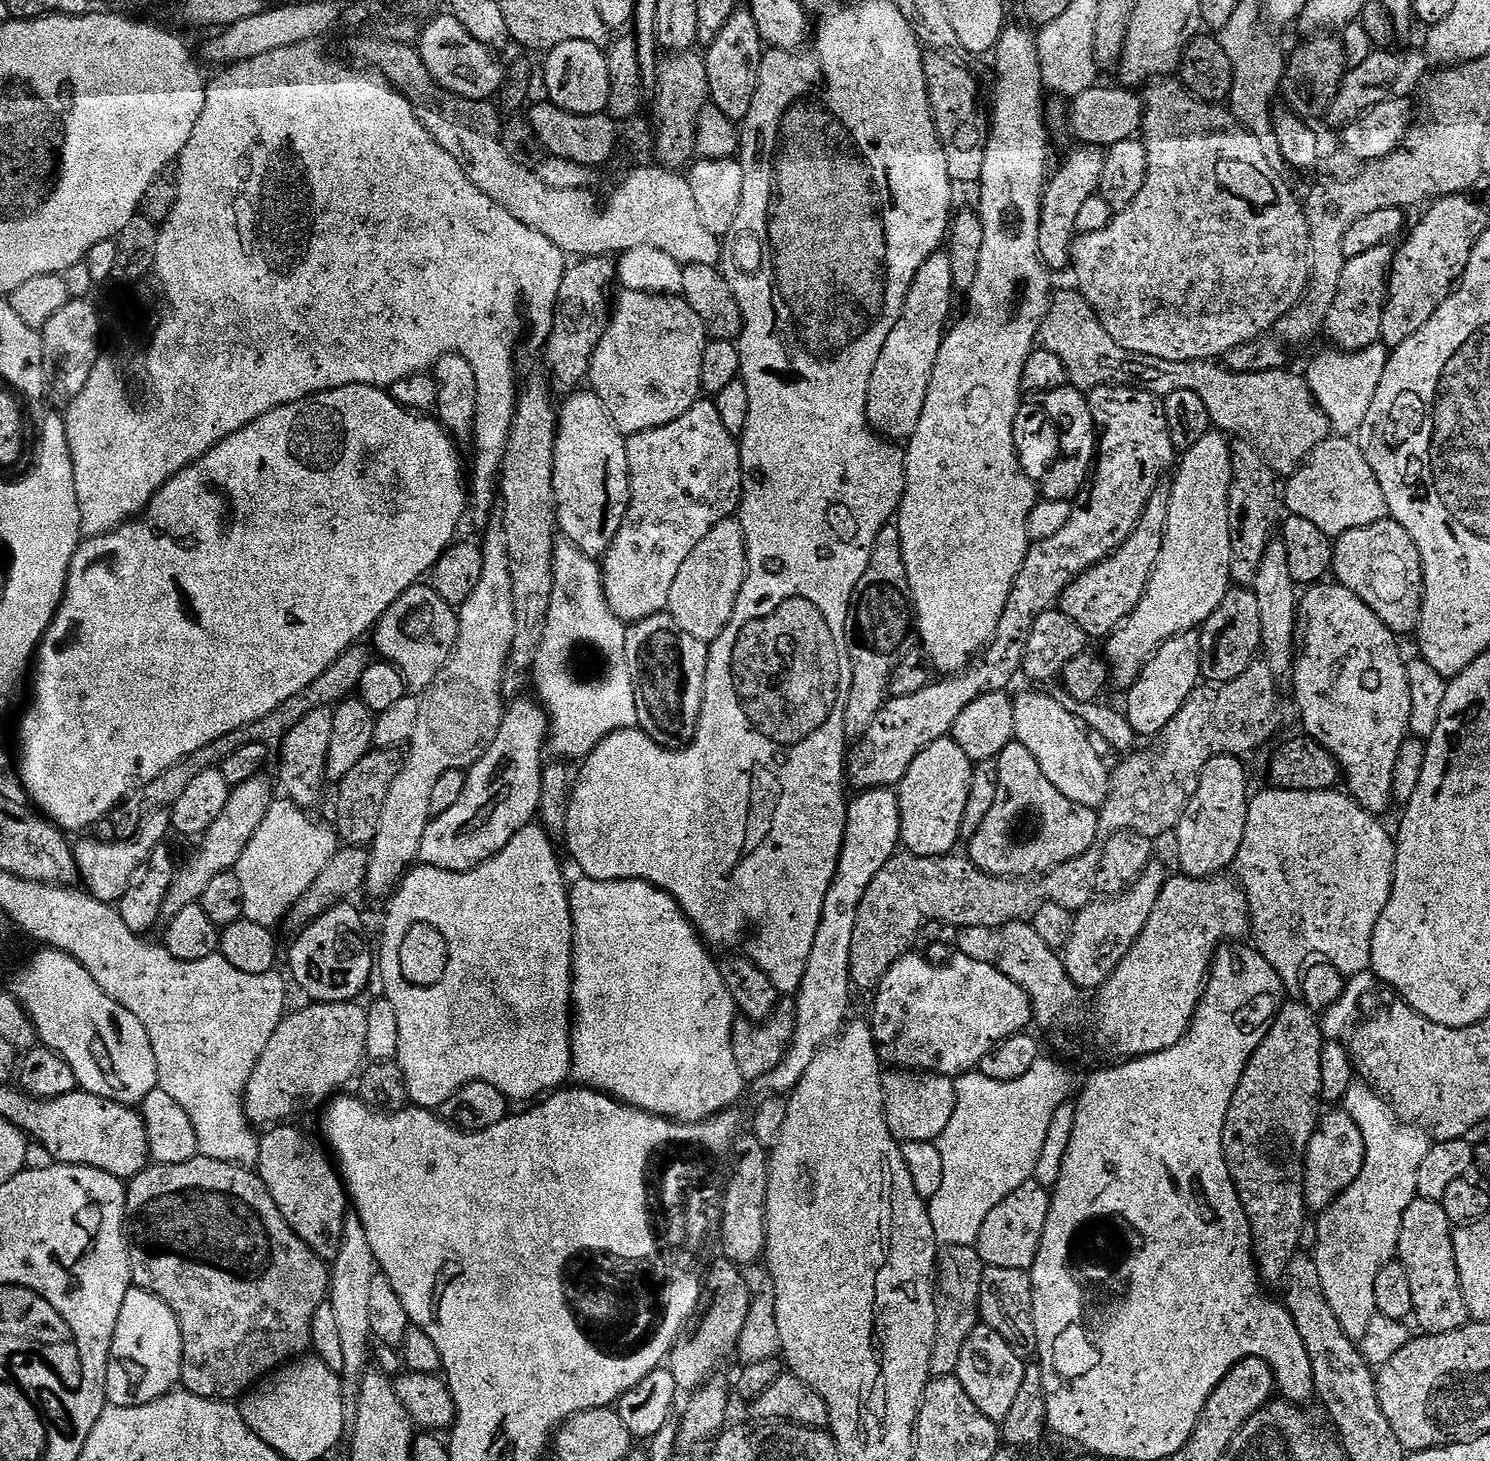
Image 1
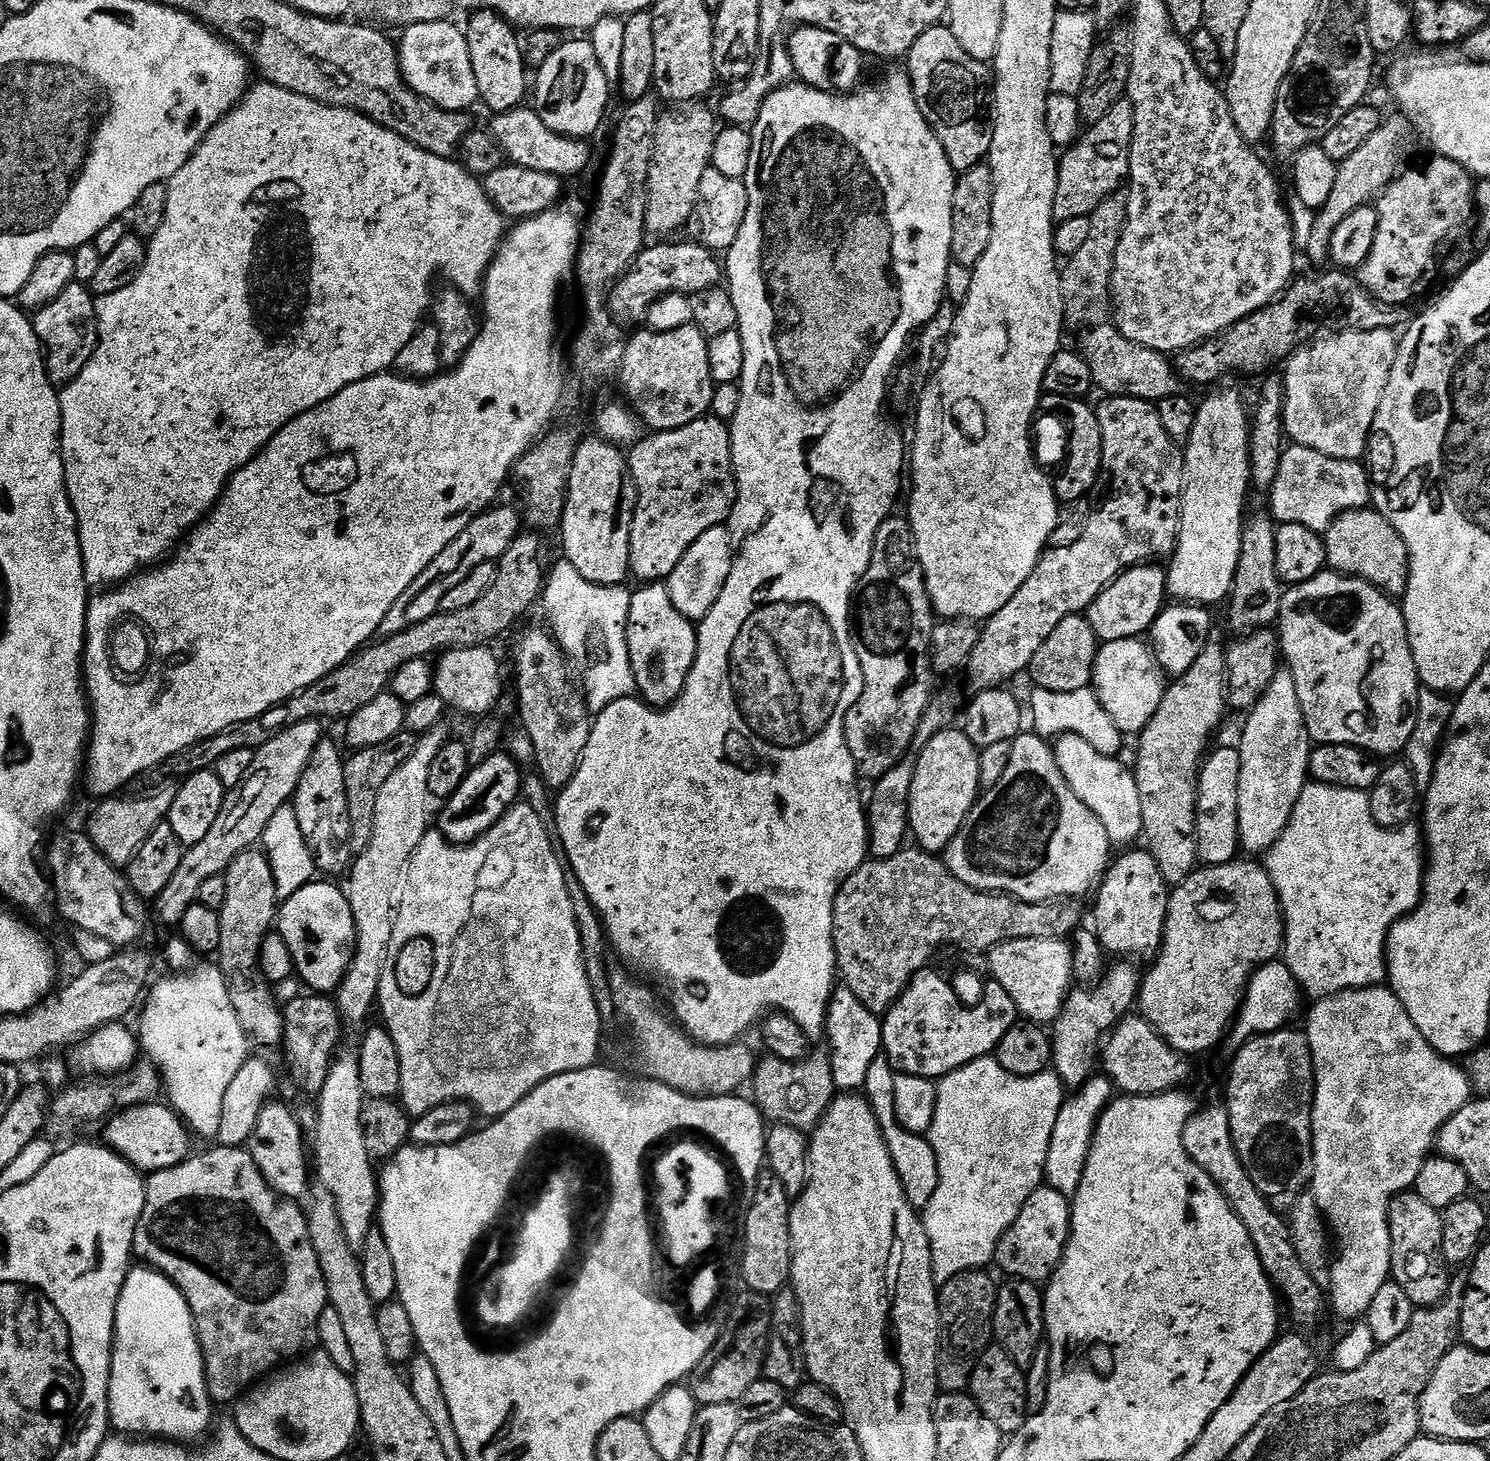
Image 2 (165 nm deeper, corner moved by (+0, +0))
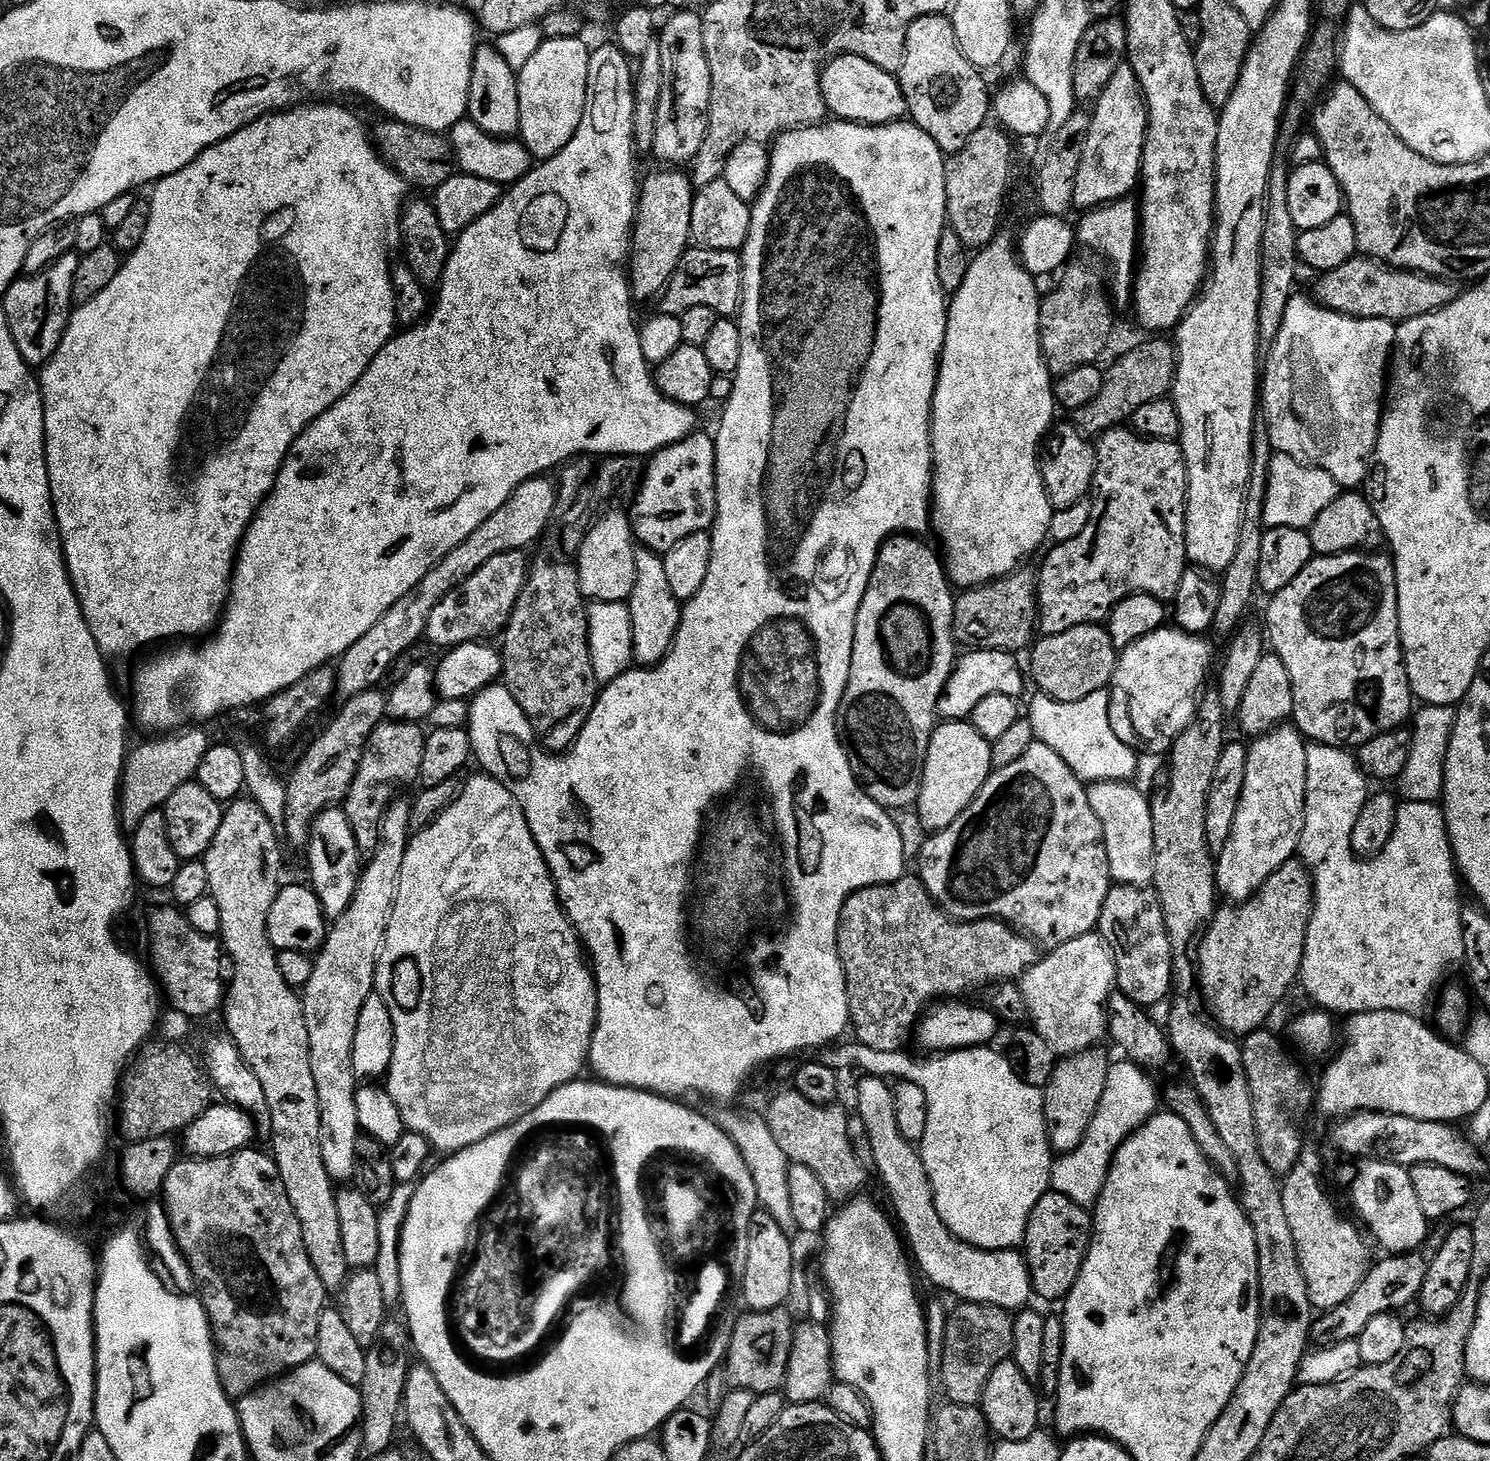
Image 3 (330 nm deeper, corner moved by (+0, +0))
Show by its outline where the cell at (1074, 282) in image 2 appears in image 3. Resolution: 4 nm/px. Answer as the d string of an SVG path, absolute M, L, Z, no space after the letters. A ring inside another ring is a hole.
M1069 263L1059 273L1058 279L1056 289L1043 297L1040 306L1040 350L1049 373L1056 378L1099 361L1112 336L1114 313L1113 305L1102 287L1101 277L1099 280L1082 265Z

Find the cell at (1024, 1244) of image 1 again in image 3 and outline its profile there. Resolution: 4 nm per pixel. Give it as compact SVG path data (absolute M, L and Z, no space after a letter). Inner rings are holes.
M1049 1190L1034 1206L1034 1210L1028 1219L1028 1229L1024 1235L1022 1255L1028 1263L1028 1273L1032 1279L1032 1291L1037 1297L1044 1300L1063 1301L1068 1292L1074 1286L1074 1282L1080 1273L1080 1267L1088 1253L1088 1244L1092 1241L1092 1218L1093 1213L1089 1209L1078 1206L1078 1202L1070 1202L1066 1194L1058 1194Z

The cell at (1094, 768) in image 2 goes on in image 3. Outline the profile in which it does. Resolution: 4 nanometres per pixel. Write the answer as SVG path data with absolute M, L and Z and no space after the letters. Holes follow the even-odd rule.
M1107 780L1101 784L1093 783L1088 788L1090 806L1094 806L1094 814L1098 814L1098 822L1102 822L1102 834L1106 842L1106 858L1110 862L1110 874L1116 884L1152 884L1152 855L1154 854L1154 818L1149 797L1136 789L1135 783Z

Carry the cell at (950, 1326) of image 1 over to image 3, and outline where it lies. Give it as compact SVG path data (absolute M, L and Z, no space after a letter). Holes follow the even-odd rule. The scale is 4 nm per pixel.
M960 1302L948 1313L942 1366L938 1383L944 1387L947 1403L979 1405L994 1366L1012 1355L1014 1330L1009 1309L993 1304Z

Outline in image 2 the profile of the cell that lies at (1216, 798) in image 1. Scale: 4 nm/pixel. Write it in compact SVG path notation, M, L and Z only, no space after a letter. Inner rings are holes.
M1235 747L1209 751L1201 769L1196 797L1196 855L1201 865L1229 864L1241 851L1238 834L1240 753Z

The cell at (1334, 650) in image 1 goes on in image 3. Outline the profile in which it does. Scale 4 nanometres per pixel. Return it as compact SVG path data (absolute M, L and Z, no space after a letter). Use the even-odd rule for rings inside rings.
M1365 550L1363 552L1344 552L1341 556L1316 556L1310 563L1302 570L1302 574L1298 574L1298 578L1294 578L1294 582L1290 582L1290 586L1286 586L1282 591L1275 593L1271 597L1272 600L1268 604L1268 632L1266 628L1266 640L1270 645L1271 651L1278 658L1282 658L1282 666L1286 666L1286 670L1290 674L1290 686L1294 694L1294 706L1292 707L1292 715L1290 717L1291 723L1298 729L1305 741L1315 742L1318 744L1335 744L1337 746L1359 746L1365 744L1370 738L1374 738L1383 732L1395 732L1401 727L1400 724L1409 719L1413 715L1414 697L1412 695L1412 687L1408 684L1408 675L1404 669L1404 651L1400 645L1400 627L1398 626L1398 590L1396 589L1396 565L1393 564L1391 555L1384 554L1384 556L1376 556L1380 554L1373 554L1371 551Z

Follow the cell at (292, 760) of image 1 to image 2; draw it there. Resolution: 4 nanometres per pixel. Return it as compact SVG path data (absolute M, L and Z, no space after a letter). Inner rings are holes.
M325 738L318 742L318 746L314 750L314 754L310 758L310 762L302 774L302 782L298 782L298 786L296 787L296 795L294 797L294 807L296 809L296 813L298 814L298 826L302 826L302 838L306 838L308 849L310 849L313 858L316 860L317 869L319 869L321 873L325 872L325 874L328 875L325 877L328 878L336 878L332 876L338 875L339 872L341 872L341 874L347 873L354 860L354 851L352 852L351 846L348 845L350 842L353 843L354 837L352 835L352 823L350 822L350 806L346 802L346 774L344 773L345 757L343 755L340 756L341 745L339 743L337 744L338 745L336 745L331 738Z

